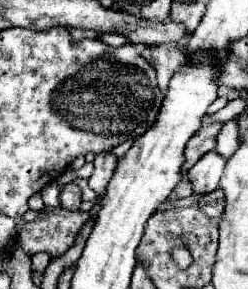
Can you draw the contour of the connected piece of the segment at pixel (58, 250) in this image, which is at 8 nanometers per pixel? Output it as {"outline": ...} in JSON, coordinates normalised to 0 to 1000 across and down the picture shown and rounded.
{"outline":[[[222,720],[222,727],[206,727],[206,734],[181,734],[181,727],[173,727],[149,761],[109,768],[101,782],[85,782],[85,789],[69,796],[69,837],[77,837],[77,851],[93,858],[93,872],[101,872],[109,886],[133,886],[133,879],[149,879],[149,872],[190,872],[206,893],[238,893],[238,886],[254,886],[254,879],[302,844],[310,810],[327,803],[327,789],[335,789],[359,761],[375,761],[367,734],[327,734],[327,727],[278,734],[278,727],[262,727],[262,720]]]}

